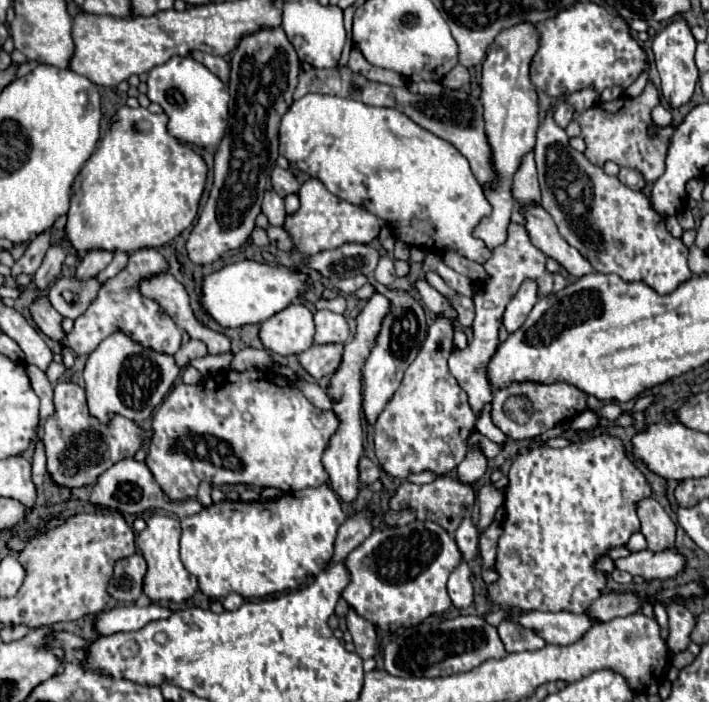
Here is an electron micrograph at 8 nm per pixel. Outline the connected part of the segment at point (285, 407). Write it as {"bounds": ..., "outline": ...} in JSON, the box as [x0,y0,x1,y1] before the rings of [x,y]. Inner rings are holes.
{"bounds":[146,371,340,501],"outline":[[[266,371],[224,373],[220,377],[204,379],[198,385],[176,385],[164,399],[152,419],[152,443],[148,449],[146,465],[162,491],[172,501],[184,501],[196,497],[200,481],[212,485],[246,483],[258,487],[274,487],[280,491],[300,491],[306,487],[318,487],[328,483],[328,473],[322,465],[322,455],[330,443],[330,437],[338,431],[340,421],[334,411],[322,411],[314,407],[304,393],[284,375]]]}

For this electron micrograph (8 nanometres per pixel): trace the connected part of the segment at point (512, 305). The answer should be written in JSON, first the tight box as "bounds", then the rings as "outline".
{"bounds":[504,279,538,333],"outline":[[[526,279],[520,289],[516,291],[516,295],[510,299],[506,311],[504,311],[504,327],[508,329],[508,333],[514,333],[528,317],[528,313],[532,311],[532,307],[538,301],[538,283],[534,279]]]}

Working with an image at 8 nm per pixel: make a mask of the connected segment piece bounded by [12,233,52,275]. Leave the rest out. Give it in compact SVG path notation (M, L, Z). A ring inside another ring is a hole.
M40 233L30 245L28 249L24 251L24 255L14 263L12 267L12 275L20 275L20 273L26 273L26 275L34 275L36 269L42 265L42 259L50 247L50 233Z

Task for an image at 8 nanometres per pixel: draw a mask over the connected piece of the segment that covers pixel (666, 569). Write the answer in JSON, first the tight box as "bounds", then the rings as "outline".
{"bounds":[616,549,686,581],"outline":[[[666,549],[660,553],[654,551],[638,551],[630,553],[626,559],[618,559],[616,567],[628,571],[630,575],[640,575],[646,581],[652,579],[672,579],[686,569],[686,557],[676,549]]]}

